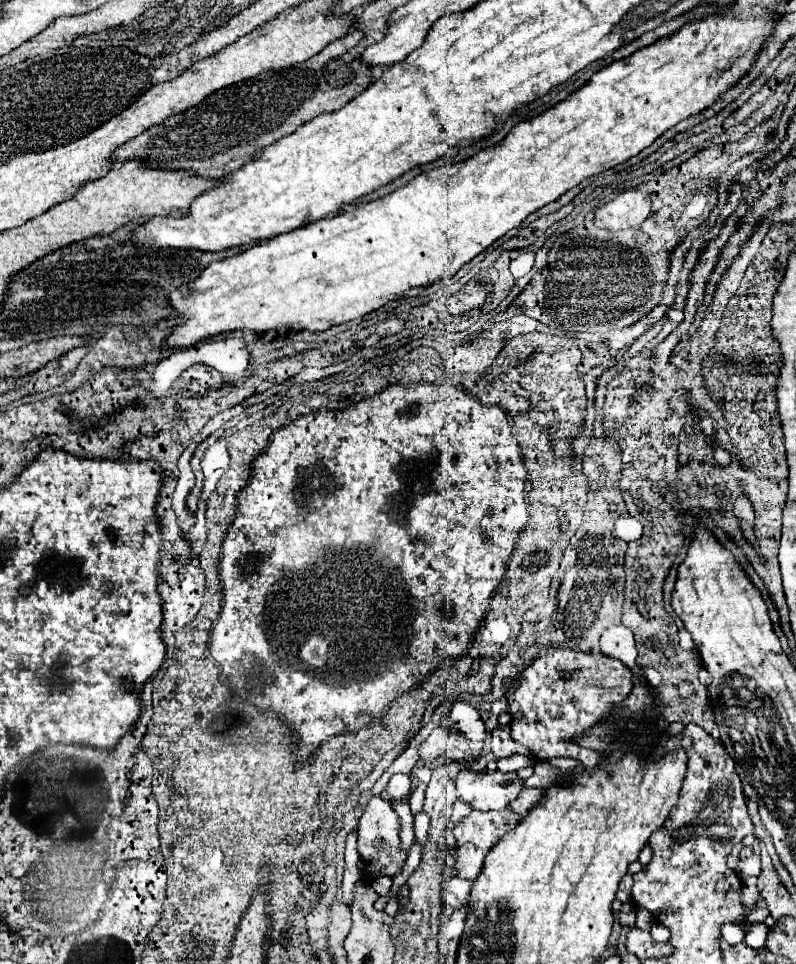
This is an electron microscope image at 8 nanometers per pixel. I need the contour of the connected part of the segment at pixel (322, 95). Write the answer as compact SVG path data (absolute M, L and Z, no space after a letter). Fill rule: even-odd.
M354 30L348 36L328 44L322 52L306 62L284 70L264 72L248 82L218 90L200 102L200 106L194 106L192 110L186 110L160 126L152 126L136 140L130 140L118 148L116 160L124 162L128 158L142 158L150 160L150 166L158 170L186 170L204 178L220 180L248 164L250 158L262 148L274 144L282 136L292 134L298 126L306 124L318 114L336 112L352 98L362 94L372 84L372 68L362 60L342 60L342 54L346 54L362 38L364 32ZM328 60L330 84L324 76L324 66Z

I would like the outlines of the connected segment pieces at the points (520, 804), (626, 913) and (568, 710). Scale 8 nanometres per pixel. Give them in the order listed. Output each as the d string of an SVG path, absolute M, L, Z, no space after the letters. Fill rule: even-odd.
M524 788L518 798L514 802L510 802L510 808L524 818L524 814L528 814L528 810L532 810L532 802L536 802L536 798L540 798L540 788Z
M624 904L622 910L618 912L618 922L620 922L622 926L628 926L630 930L636 928L636 906Z
M544 648L540 656L520 672L508 690L512 714L512 738L524 744L536 760L574 758L586 768L600 762L600 754L570 744L570 738L582 734L604 714L610 714L632 688L632 670L598 652L574 652L568 648ZM556 672L556 674L552 674Z

